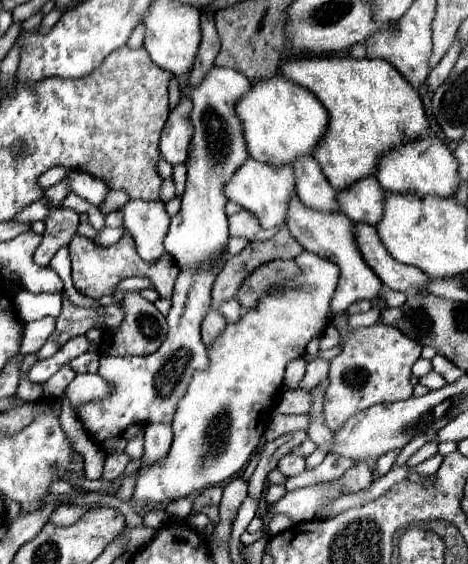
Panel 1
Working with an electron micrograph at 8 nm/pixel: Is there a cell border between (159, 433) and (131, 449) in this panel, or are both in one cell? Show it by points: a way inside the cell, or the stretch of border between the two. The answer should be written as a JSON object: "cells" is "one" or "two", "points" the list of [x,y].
{"cells":"two","points":[[142,459],[142,456],[145,452],[145,440],[143,433]]}

